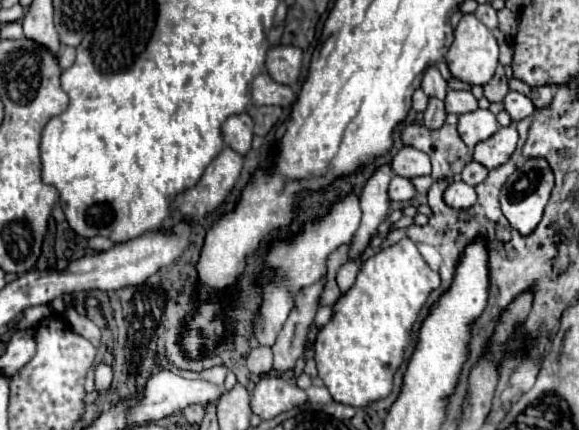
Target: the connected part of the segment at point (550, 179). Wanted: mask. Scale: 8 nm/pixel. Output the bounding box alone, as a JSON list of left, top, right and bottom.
[500,159,554,235]

